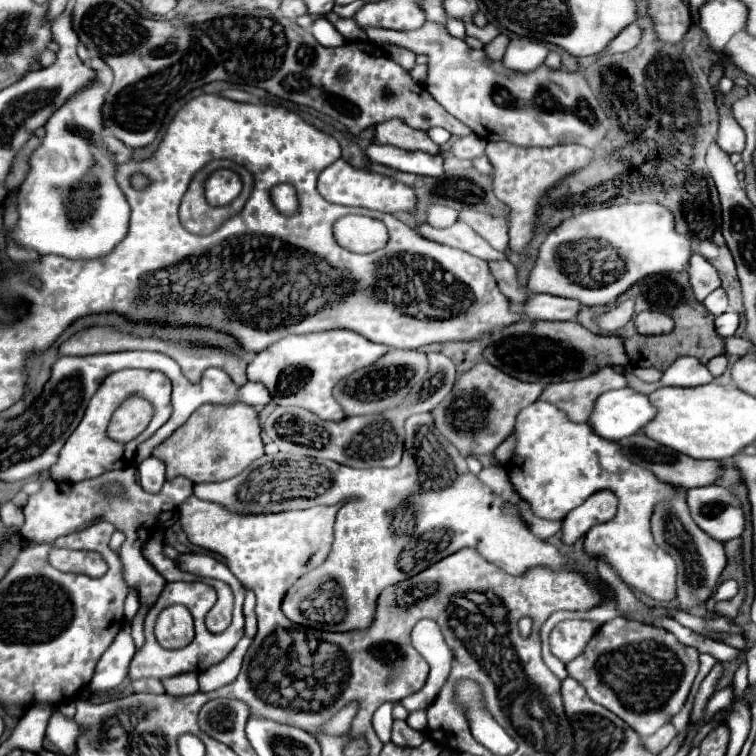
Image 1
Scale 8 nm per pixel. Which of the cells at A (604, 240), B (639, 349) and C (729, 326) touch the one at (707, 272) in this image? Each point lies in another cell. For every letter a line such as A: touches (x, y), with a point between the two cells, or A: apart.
A: touches (688, 261)
B: touches (692, 289)
C: apart

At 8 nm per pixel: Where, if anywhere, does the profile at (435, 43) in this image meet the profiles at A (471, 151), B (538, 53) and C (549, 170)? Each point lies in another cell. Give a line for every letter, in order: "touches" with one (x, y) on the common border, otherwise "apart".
A: touches (480, 137)
B: touches (519, 71)
C: touches (540, 146)

